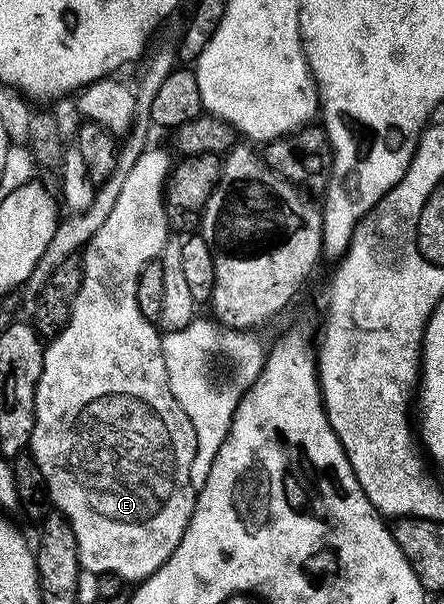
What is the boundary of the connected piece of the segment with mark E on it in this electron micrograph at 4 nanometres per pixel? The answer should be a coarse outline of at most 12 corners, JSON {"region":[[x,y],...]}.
{"region":[[147,149],[81,252],[28,448],[83,571],[147,579],[198,434],[136,301],[171,238]]}

